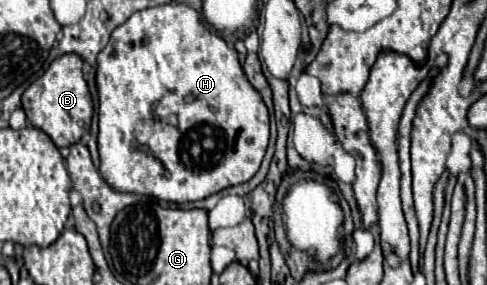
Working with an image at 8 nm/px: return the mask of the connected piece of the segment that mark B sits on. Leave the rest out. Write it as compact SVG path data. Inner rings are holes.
M65 54L51 62L47 72L37 78L21 98L23 110L27 114L27 120L31 126L43 130L57 148L71 146L81 140L85 132L89 132L91 116L93 116L93 100L87 88L87 82L83 78L83 60L73 54Z

